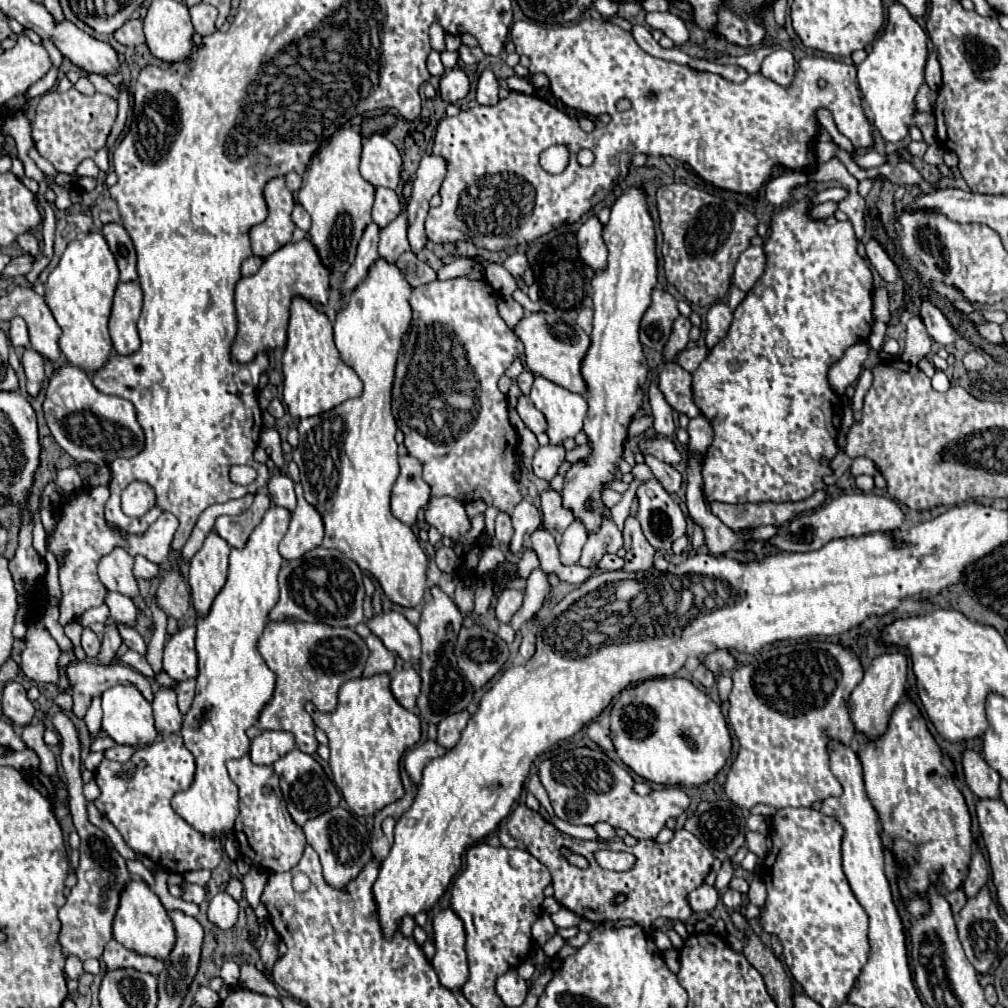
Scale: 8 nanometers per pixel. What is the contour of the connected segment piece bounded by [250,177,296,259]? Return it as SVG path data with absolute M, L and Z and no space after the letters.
M274 177L272 181L268 181L264 189L264 197L270 213L264 223L254 225L250 229L252 253L260 259L270 257L274 251L290 243L292 231L296 229L296 225L290 219L294 199L284 183L284 177Z

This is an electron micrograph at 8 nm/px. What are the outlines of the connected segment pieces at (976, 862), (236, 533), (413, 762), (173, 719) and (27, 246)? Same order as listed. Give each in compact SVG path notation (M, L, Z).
M976 849L970 861L970 869L968 869L968 877L964 881L964 891L968 897L974 897L978 893L978 889L986 883L988 879L988 861L984 859L982 851Z
M256 493L252 505L242 515L236 515L236 517L222 515L222 517L218 517L216 525L214 525L214 531L220 537L224 537L232 547L240 549L248 541L252 529L260 523L260 517L264 517L268 507L270 507L268 495L266 493Z
M426 741L424 745L420 747L414 747L406 757L404 757L404 769L410 777L410 781L414 785L420 785L422 781L422 769L428 761L436 759L436 757L442 757L446 753L444 747L440 747L436 741Z
M160 687L154 693L152 701L154 709L154 719L156 719L156 729L160 733L176 733L182 727L182 715L176 707L176 691L174 689L164 689Z
M30 231L18 235L18 237L16 237L16 243L18 243L26 253L30 253L30 255L36 255L36 253L38 253L38 241L36 241L36 237L34 237Z

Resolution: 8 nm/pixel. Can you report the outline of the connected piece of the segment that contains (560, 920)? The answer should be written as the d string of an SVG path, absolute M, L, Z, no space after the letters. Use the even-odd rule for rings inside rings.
M564 907L558 913L552 913L550 919L552 919L552 923L556 927L574 927L574 925L580 923L580 917L576 917L576 913L572 913L572 911L564 909Z

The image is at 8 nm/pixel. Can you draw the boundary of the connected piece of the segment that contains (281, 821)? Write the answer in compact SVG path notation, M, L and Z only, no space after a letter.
M244 755L228 763L228 773L240 789L240 815L236 821L236 839L242 855L246 855L262 871L290 871L304 853L306 837L302 827L298 827L292 817L288 817L274 769L254 765L250 761L250 755Z

